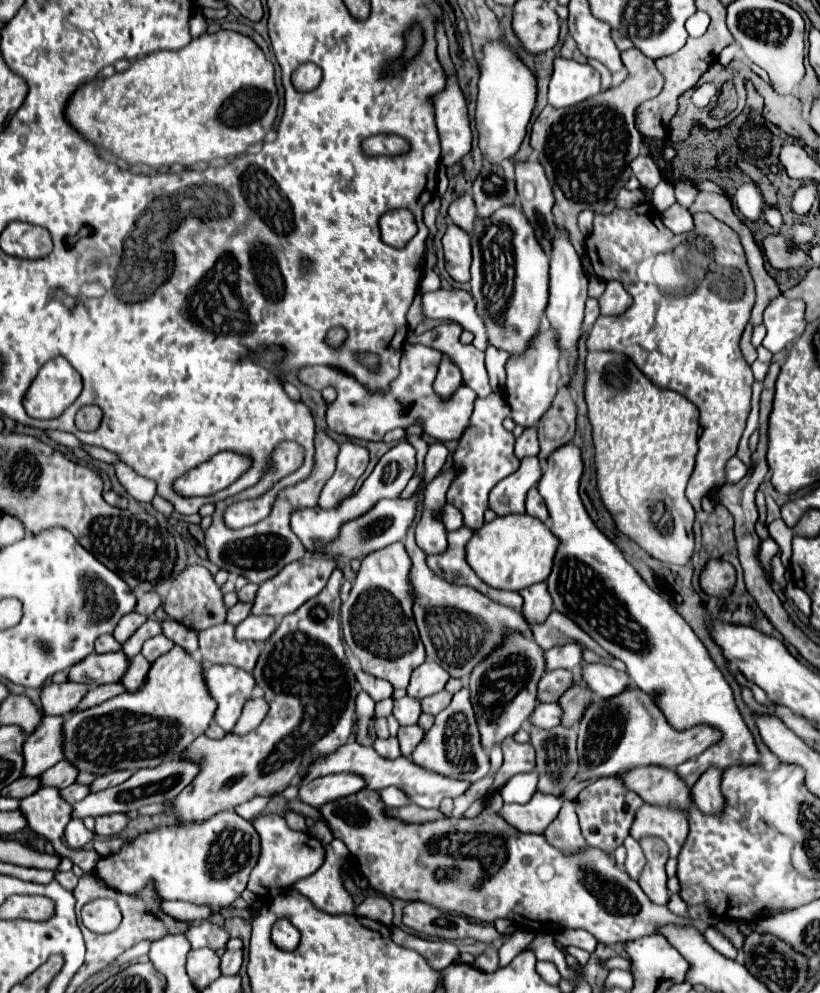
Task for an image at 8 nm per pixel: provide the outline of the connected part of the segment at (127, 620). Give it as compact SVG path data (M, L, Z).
M130 612L126 616L122 616L122 620L118 622L116 630L114 630L114 636L116 640L120 640L120 644L124 644L148 618L142 616L142 614L136 614L136 612Z

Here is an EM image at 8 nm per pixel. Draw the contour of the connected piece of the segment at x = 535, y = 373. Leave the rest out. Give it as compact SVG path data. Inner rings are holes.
M544 328L544 332L540 332L534 338L534 344L530 348L530 352L526 352L526 356L520 356L518 360L508 360L506 364L506 392L502 396L506 396L506 402L512 410L510 418L522 426L522 428L532 428L538 424L538 420L544 416L544 412L550 408L556 392L558 392L558 382L560 382L560 352L558 352L558 344L556 338L550 330Z

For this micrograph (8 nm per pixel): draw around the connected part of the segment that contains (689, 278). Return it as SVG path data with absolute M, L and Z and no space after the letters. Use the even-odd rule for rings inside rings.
M636 204L634 208L614 208L610 214L602 214L602 212L596 212L594 214L594 230L592 234L586 238L586 250L588 250L588 256L592 260L592 266L594 266L594 272L598 278L602 278L604 282L610 282L610 280L618 280L626 292L634 298L632 306L628 308L626 314L622 314L622 318L612 318L612 316L600 316L592 330L590 330L590 336L586 340L586 346L588 350L614 350L614 352L624 352L626 356L630 356L638 368L642 368L642 372L656 384L656 386L662 386L666 390L674 390L678 394L684 394L690 402L694 402L700 410L700 426L702 426L702 434L698 438L698 456L696 456L696 468L694 468L694 474L688 482L688 488L686 488L686 496L690 500L690 504L694 506L694 510L700 514L702 512L702 498L704 496L712 496L716 494L724 484L726 484L726 462L736 454L738 450L738 442L742 438L742 432L746 428L746 418L750 414L750 396L752 396L752 384L754 384L754 376L752 376L752 370L750 366L746 364L742 352L740 352L740 336L746 328L746 324L750 322L750 312L754 308L754 302L756 302L756 292L754 292L754 280L750 276L750 268L746 264L746 256L744 256L744 248L740 244L740 238L738 234L728 228L724 222L716 220L714 216L710 214L694 214L694 230L692 232L686 232L686 234L674 234L662 224L660 214L650 206L650 204Z

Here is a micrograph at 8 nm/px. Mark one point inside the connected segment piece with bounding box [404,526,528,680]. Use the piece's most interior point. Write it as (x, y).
(452, 619)

